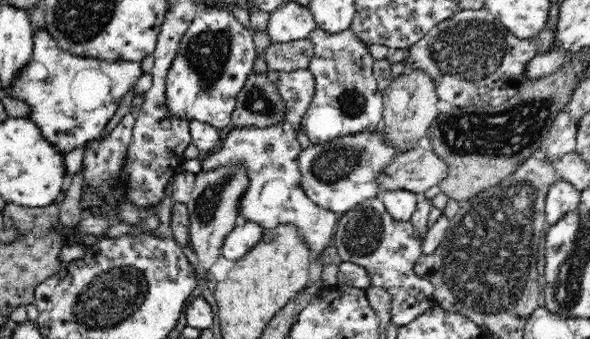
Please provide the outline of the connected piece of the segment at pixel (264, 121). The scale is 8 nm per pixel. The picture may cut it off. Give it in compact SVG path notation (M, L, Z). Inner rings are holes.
M253 70L235 96L230 123L235 127L255 124L267 127L283 119L283 104L277 88L265 73Z

